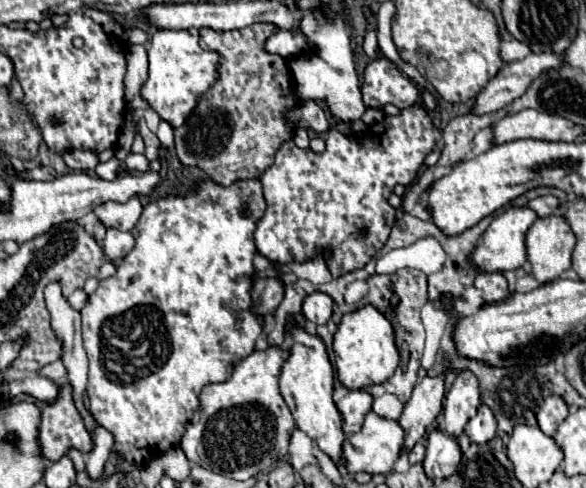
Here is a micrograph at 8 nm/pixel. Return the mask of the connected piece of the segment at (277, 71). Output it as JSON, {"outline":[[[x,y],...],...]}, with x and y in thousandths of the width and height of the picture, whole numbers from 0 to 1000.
{"outline":[[[432,47],[401,64],[363,64],[340,59],[340,92],[360,96],[374,113],[374,162],[340,199],[329,236],[316,244],[309,260],[299,260],[299,314],[305,330],[319,342],[346,346],[360,367],[377,379],[391,379],[404,367],[442,367],[456,342],[466,338],[473,305],[500,285],[503,252],[490,244],[490,232],[514,215],[514,203],[503,191],[497,145],[480,113],[456,109],[452,84],[473,64],[466,47]]]}

